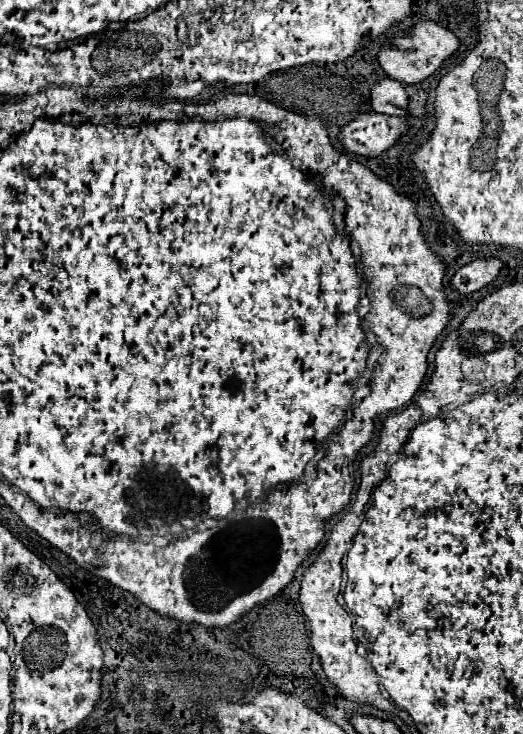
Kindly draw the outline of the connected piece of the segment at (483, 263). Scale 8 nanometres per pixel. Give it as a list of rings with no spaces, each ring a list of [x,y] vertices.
[[[480,258],[480,260],[474,260],[474,262],[462,266],[460,270],[456,270],[450,284],[458,294],[472,294],[472,292],[484,288],[486,284],[490,284],[498,276],[500,268],[502,268],[500,260]]]

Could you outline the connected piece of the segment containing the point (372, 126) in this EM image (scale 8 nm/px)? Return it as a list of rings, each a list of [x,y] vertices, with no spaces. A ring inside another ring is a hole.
[[[364,112],[340,128],[338,142],[348,152],[362,156],[380,156],[400,138],[400,134],[406,132],[408,126],[410,124],[406,124],[406,120],[400,116]]]

